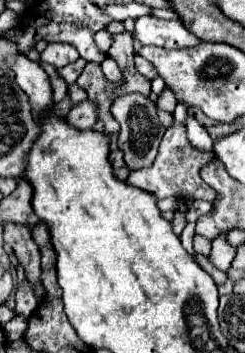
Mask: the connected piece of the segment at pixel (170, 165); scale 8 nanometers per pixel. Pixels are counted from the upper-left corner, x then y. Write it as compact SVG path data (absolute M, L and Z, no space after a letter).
M173 121L173 125L165 131L161 147L159 147L159 155L155 159L155 163L149 169L139 169L133 171L127 179L127 183L141 187L153 195L157 195L157 199L165 199L165 197L189 197L189 199L203 199L213 203L215 201L215 189L205 185L205 181L201 181L201 167L207 165L209 161L215 161L215 153L213 151L199 151L195 149L185 133L185 125L179 121Z

